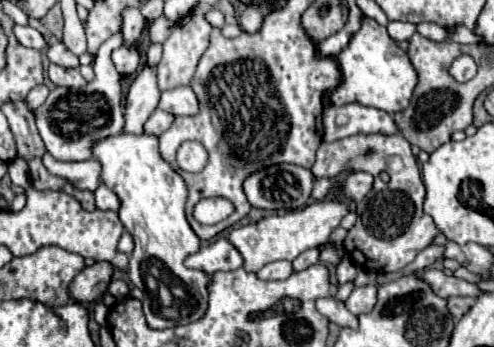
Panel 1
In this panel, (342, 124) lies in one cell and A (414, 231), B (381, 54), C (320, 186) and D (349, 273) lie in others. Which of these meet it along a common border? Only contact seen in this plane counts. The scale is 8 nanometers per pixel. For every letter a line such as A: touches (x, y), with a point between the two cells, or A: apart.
A: touches (360, 134)
B: touches (363, 104)
C: apart
D: apart

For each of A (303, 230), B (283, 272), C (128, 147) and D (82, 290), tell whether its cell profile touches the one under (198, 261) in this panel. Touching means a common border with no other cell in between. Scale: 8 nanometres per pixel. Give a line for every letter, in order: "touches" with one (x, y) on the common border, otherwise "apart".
A: touches (237, 250)
B: apart
C: touches (193, 267)
D: apart

